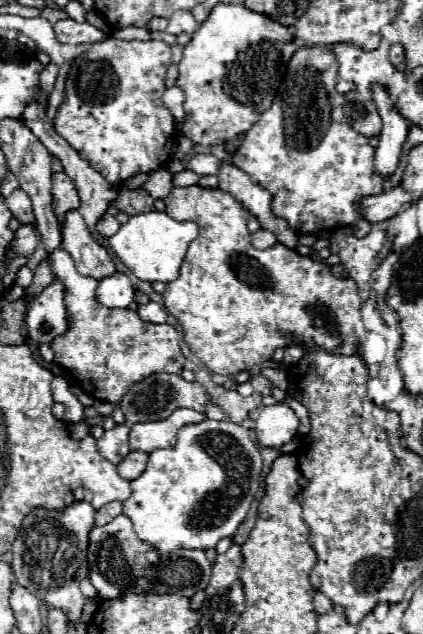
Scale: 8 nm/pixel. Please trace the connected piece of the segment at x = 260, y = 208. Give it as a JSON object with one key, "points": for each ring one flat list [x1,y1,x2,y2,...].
{"points":[[224,164,218,172,218,186,230,192,254,218,258,218,260,228,270,230,280,244,288,248,298,246,298,236,288,226,288,222,272,214,272,208,270,208,272,196,262,186,254,184,246,172,236,168,234,164]]}

